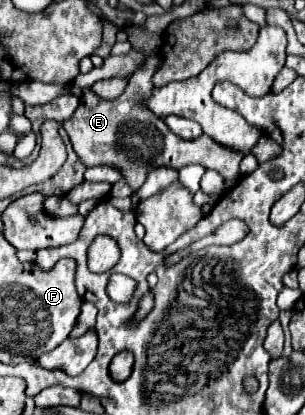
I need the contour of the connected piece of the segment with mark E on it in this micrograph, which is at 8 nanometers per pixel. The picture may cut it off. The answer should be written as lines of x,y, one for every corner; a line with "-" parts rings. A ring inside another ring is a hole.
150,56
142,70
138,70
130,80
126,90
116,100
102,100
94,96
94,92
84,90
82,102
74,116
64,124
70,142
80,156
82,164
88,168
92,166
114,166
120,168
126,176
126,182
130,188
138,190
140,184
146,180
146,170
156,166
172,166
176,170
188,166
188,164
202,164
210,170
216,170
224,180
236,178
240,160
244,158
244,152
236,152
232,148
224,148
222,144
216,144
210,136
202,134
198,140
178,140
174,132
158,116
154,116
148,108
142,108
142,100
150,96
152,92
152,76
158,70
160,58

